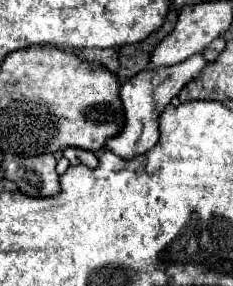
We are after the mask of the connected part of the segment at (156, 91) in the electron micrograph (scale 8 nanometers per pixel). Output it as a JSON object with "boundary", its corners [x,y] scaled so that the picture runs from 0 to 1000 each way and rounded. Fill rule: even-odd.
{"boundary":[[[845,185],[845,192],[820,192],[811,206],[742,227],[742,234],[708,234],[708,241],[674,241],[674,248],[605,248],[579,269],[562,269],[519,304],[519,325],[511,325],[528,381],[536,381],[536,430],[519,444],[519,465],[502,465],[494,479],[476,479],[459,493],[459,514],[528,556],[562,556],[579,542],[639,528],[682,486],[682,451],[674,451],[682,395],[725,367],[725,353],[742,339],[768,332],[768,318],[811,283],[845,276],[845,262],[863,262],[863,248],[888,227],[897,227],[897,213],[863,185]]]}

